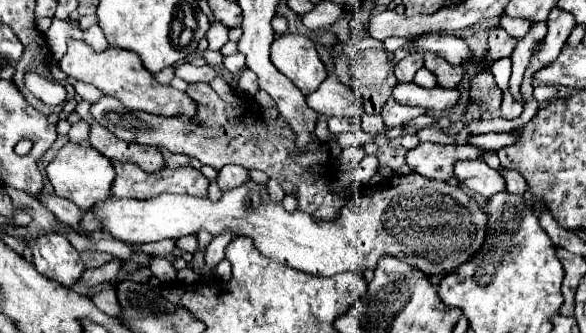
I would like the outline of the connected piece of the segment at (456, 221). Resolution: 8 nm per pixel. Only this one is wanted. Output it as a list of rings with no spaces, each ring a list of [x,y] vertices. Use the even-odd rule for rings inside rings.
[[[415,173],[387,177],[361,189],[349,197],[335,221],[319,221],[303,211],[289,213],[283,205],[271,203],[267,195],[261,197],[257,209],[245,207],[245,197],[253,191],[267,193],[265,185],[249,181],[225,191],[217,203],[211,203],[207,197],[197,199],[169,193],[145,201],[109,195],[107,201],[95,205],[91,211],[103,219],[103,229],[113,239],[131,245],[179,239],[183,235],[197,235],[199,231],[207,231],[213,237],[231,231],[233,235],[251,237],[261,255],[317,277],[331,277],[343,271],[365,273],[367,269],[375,269],[383,255],[393,255],[417,267],[427,277],[449,275],[475,257],[483,247],[487,231],[487,213],[471,195],[461,187],[451,187],[445,181],[425,181],[425,177],[417,177]],[[389,183],[395,183],[395,187],[389,187]]]

